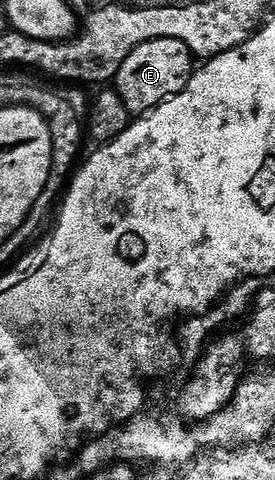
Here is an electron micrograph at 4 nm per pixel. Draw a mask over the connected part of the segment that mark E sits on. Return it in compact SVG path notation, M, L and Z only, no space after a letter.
M151 40L138 46L122 62L114 81L114 91L126 102L126 110L139 118L152 109L177 96L190 82L194 71L194 57L180 40Z

